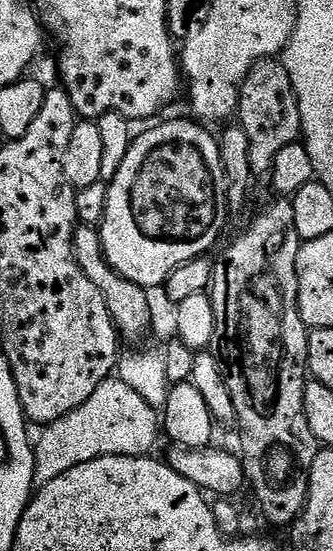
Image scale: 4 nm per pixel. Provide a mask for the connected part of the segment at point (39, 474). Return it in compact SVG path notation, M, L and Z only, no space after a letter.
M112 376L96 387L83 406L46 425L42 432L34 445L36 487L95 457L150 455L161 438L161 416L135 389L120 377Z

